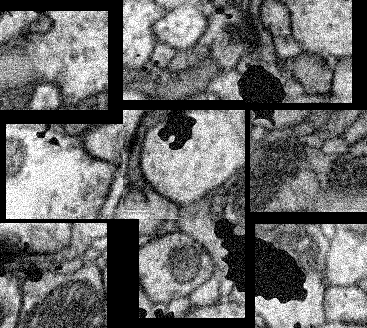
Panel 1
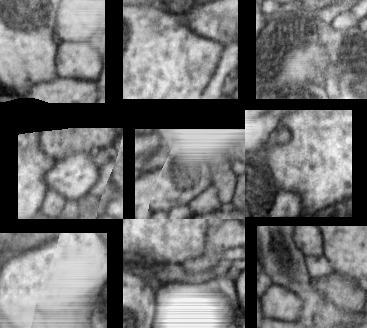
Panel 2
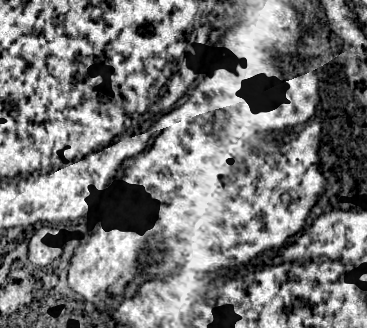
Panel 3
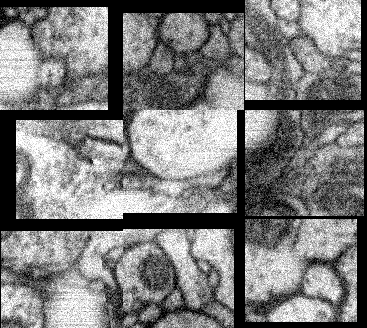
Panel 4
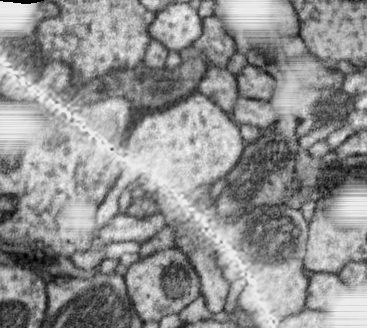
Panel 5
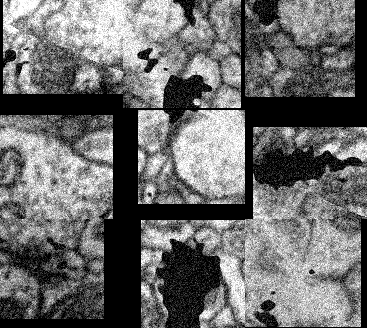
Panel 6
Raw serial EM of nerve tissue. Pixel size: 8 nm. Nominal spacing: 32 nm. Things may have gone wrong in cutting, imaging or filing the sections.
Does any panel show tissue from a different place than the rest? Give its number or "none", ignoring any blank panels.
3

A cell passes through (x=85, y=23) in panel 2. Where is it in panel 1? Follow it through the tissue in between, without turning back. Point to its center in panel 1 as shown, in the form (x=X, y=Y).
(x=359, y=252)

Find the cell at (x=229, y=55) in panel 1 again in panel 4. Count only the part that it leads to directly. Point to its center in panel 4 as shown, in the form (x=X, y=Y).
(x=216, y=47)

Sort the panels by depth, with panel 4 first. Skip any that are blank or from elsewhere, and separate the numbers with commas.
4, 6, 5, 2, 1

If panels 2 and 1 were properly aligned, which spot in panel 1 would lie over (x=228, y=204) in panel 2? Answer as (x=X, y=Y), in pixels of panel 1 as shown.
(x=228, y=296)

